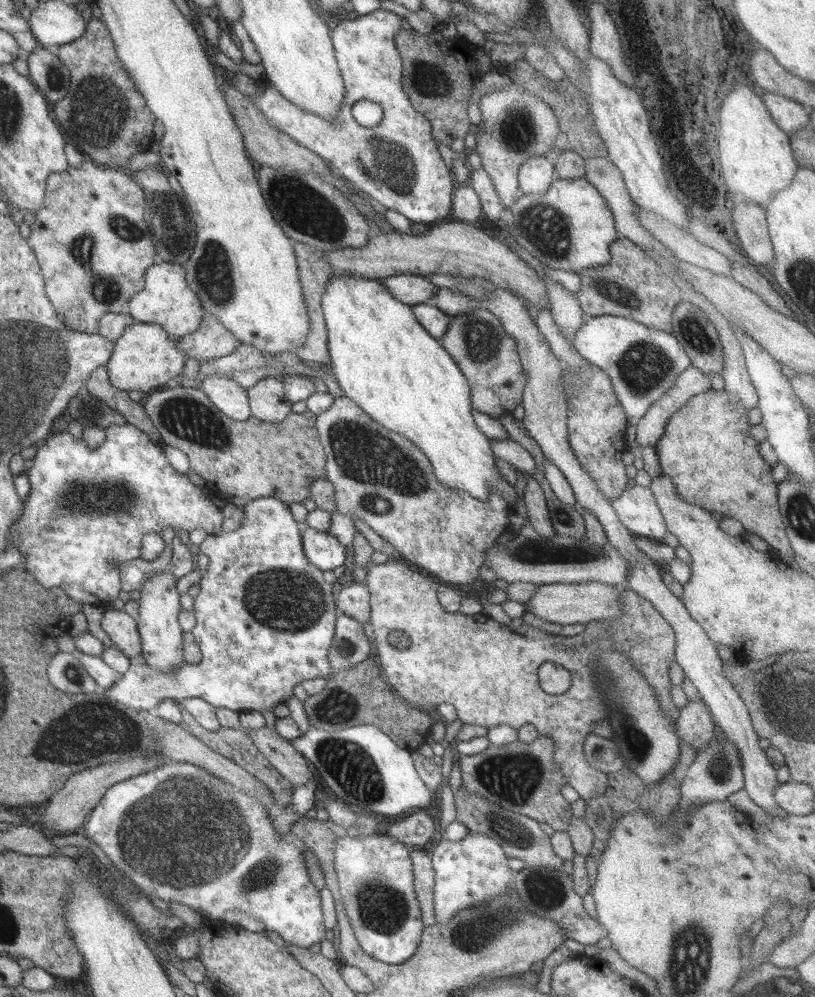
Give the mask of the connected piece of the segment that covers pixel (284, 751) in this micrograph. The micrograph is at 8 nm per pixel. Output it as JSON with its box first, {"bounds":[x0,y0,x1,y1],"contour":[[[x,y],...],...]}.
{"bounds":[248,727,314,788],"contour":[[[262,727],[248,735],[270,764],[295,788],[314,778],[312,766],[294,745],[275,730]]]}

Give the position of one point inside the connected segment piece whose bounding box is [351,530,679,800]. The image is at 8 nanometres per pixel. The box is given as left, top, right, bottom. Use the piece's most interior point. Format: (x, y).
(484, 669)

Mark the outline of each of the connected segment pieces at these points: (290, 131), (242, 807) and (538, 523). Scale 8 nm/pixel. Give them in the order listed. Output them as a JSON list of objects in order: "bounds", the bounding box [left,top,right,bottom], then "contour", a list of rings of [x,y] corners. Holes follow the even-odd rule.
[{"bounds":[248,9,454,223],"contour":[[[378,9],[332,25],[330,36],[346,90],[344,103],[332,121],[310,115],[286,101],[264,76],[257,81],[265,87],[264,93],[248,98],[268,122],[300,146],[331,162],[339,174],[378,200],[385,210],[394,210],[412,223],[431,223],[454,209],[453,169],[438,152],[430,122],[412,107],[402,87],[403,60],[395,43],[395,36],[402,29],[402,19],[399,14]],[[362,100],[382,107],[384,118],[378,126],[366,128],[353,118],[352,106]]]},{"bounds":[81,761,325,948],"contour":[[[169,761],[114,784],[94,807],[81,833],[100,856],[116,864],[162,912],[169,912],[169,904],[174,901],[189,906],[204,918],[222,920],[228,910],[237,908],[258,918],[265,930],[276,932],[294,946],[309,948],[325,939],[320,891],[309,877],[298,842],[274,830],[273,813],[256,797],[204,772],[197,764]]]},{"bounds":[524,474,556,538],"contour":[[[528,474],[528,483],[524,491],[524,500],[527,516],[534,530],[544,538],[552,538],[556,532],[549,515],[546,497],[542,487],[530,474]]]}]

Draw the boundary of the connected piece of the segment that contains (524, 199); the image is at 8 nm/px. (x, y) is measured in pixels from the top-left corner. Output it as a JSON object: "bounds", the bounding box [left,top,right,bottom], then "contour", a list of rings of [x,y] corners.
{"bounds":[506,156,616,273],"contour":[[[551,156],[534,157],[527,160],[520,166],[518,174],[518,184],[519,184],[519,198],[512,206],[512,224],[507,226],[506,229],[510,233],[510,236],[514,238],[514,244],[520,244],[520,246],[526,248],[536,260],[540,260],[542,264],[550,268],[555,268],[558,270],[567,270],[568,272],[574,271],[575,273],[580,273],[587,268],[594,268],[595,266],[602,266],[608,264],[611,259],[609,246],[612,242],[616,241],[616,222],[614,221],[611,208],[607,203],[607,200],[600,194],[600,191],[591,183],[588,182],[584,177],[582,178],[571,178],[570,180],[562,180],[558,178],[557,172],[555,171],[554,161]]]}

